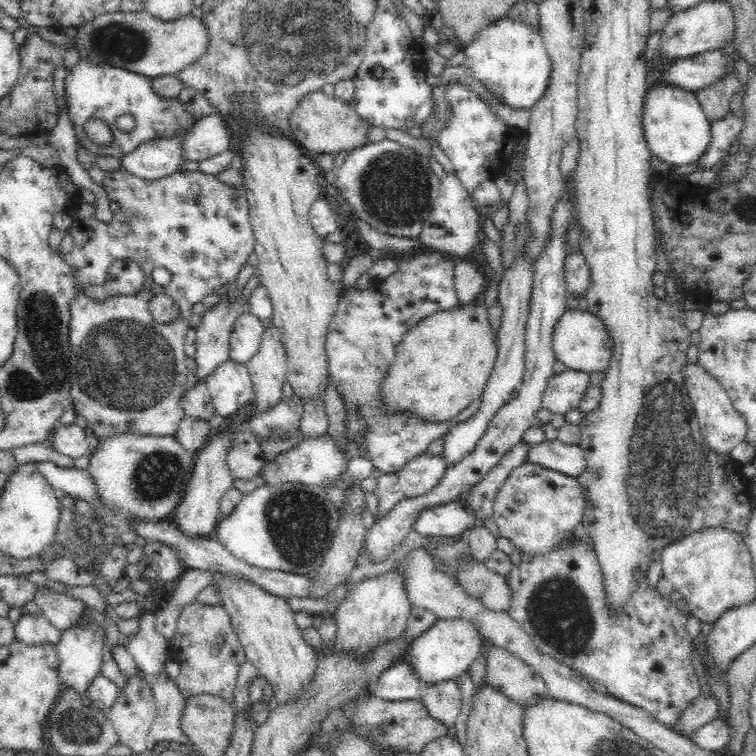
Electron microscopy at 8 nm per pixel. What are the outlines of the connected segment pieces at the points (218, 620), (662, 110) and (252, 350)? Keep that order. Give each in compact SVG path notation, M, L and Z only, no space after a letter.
M194 601L180 610L175 633L169 640L170 657L179 664L176 684L184 697L206 693L233 704L240 665L247 660L244 647L231 625L228 613L218 604Z
M660 80L647 93L642 108L642 128L650 154L674 166L696 163L712 140L711 121L706 118L696 93Z
M242 312L230 336L229 358L236 363L248 363L258 353L264 332L262 322L255 314Z

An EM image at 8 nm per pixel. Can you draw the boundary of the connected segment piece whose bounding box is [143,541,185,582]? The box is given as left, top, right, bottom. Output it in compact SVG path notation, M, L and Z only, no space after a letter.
M147 541L143 554L160 567L159 581L168 582L179 578L185 569L184 563L177 557L171 546L158 541Z

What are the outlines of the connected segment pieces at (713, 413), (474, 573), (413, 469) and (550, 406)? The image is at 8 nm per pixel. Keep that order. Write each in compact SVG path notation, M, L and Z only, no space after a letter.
M686 364L682 370L684 386L687 388L689 399L694 407L695 418L699 422L699 431L712 451L722 455L729 452L745 440L747 425L745 418L734 408L724 387L712 377L702 366Z
M480 561L460 562L456 582L474 598L480 600L484 608L507 612L511 594L505 578L486 569Z
M422 453L411 458L397 473L405 497L415 497L432 490L446 472L444 455Z
M564 370L550 377L541 398L542 407L556 414L566 414L579 408L586 388L590 386L589 374L578 370Z

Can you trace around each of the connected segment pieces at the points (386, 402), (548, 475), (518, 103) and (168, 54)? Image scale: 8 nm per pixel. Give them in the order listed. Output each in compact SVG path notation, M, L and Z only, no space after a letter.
M475 300L470 305L458 304L420 320L395 346L394 362L381 380L379 393L383 412L405 412L407 416L415 416L426 423L444 423L454 418L469 404L477 403L482 396L497 360L498 343L488 317L487 302L478 305Z
M526 460L512 469L498 490L492 517L500 536L511 540L522 554L543 555L574 537L572 530L582 520L585 502L583 486L577 477L548 470Z
M508 16L495 20L480 30L474 40L466 45L463 52L465 55L464 65L472 69L476 79L500 102L512 108L531 109L536 102L540 101L540 98L544 97L552 65L550 65L550 57L548 57L548 51L546 51L540 31L532 28L529 24Z
M146 11L140 12L109 12L94 17L94 20L85 22L77 27L77 34L72 38L72 44L78 50L79 58L85 58L92 64L108 64L145 77L159 77L165 74L176 75L185 66L196 62L207 49L207 26L203 19L188 15L174 21L163 21Z

